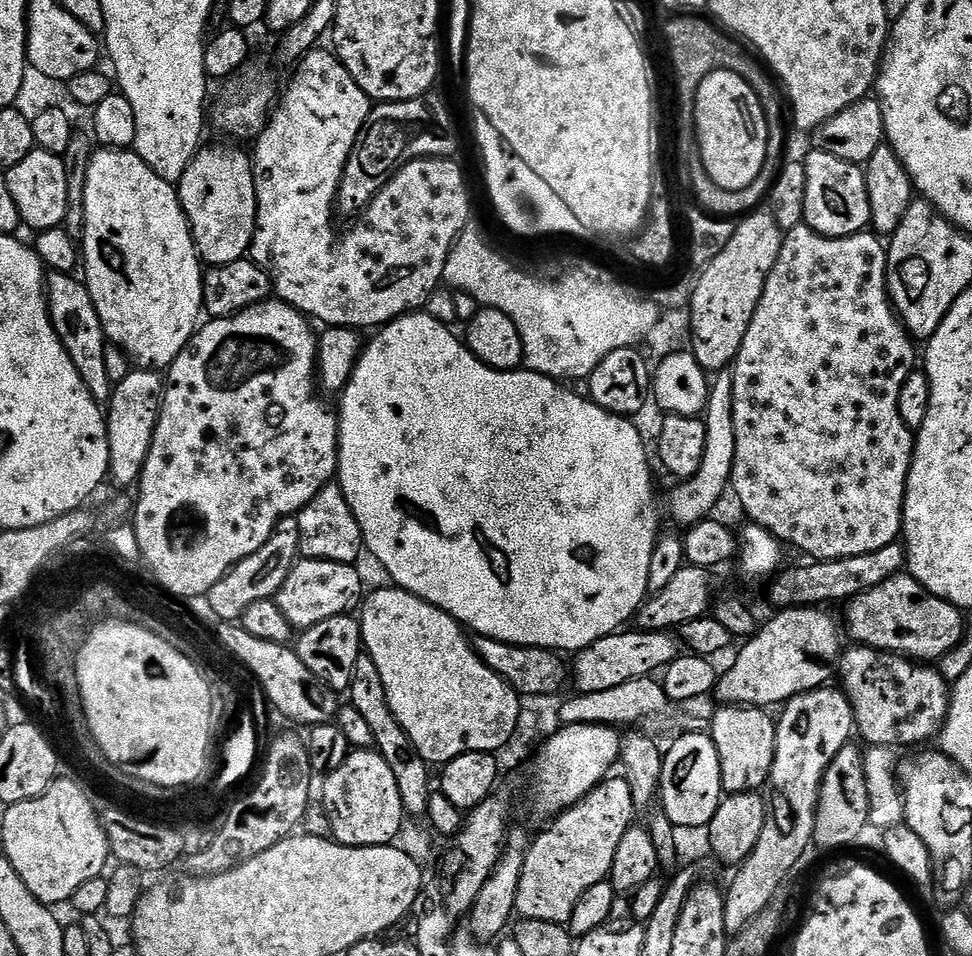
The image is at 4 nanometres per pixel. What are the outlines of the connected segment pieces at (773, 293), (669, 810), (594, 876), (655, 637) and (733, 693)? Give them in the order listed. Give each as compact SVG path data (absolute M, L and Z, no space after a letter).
M799 224L784 233L782 250L778 254L778 262L774 262L774 270L770 270L770 278L766 278L766 286L762 290L762 298L758 302L758 310L754 310L754 318L750 318L750 330L746 330L746 338L742 338L742 346L738 350L736 359L731 365L732 385L734 386L734 466L732 467L732 479L730 481L731 491L736 491L744 512L749 516L748 520L753 525L765 528L770 535L775 536L781 545L789 544L800 552L805 552L808 558L817 560L837 560L838 558L854 558L854 554L874 554L874 550L882 550L882 546L890 546L901 539L904 527L904 495L906 494L906 482L912 465L912 446L914 443L914 432L902 422L902 416L898 414L898 393L902 390L902 382L917 367L918 348L913 337L904 331L904 326L897 316L892 300L888 296L888 249L885 241L879 235L865 230L853 236L823 236L813 230L809 224Z
M685 731L664 752L664 765L658 793L659 807L670 818L672 827L707 829L714 818L722 799L722 770L718 750L711 735L701 732Z
M616 774L605 778L573 808L559 813L549 823L553 824L528 845L518 882L515 915L567 925L578 898L582 898L590 886L598 886L598 882L611 877L618 842L622 842L622 834L633 827L632 815L637 812L634 794L630 794L630 782L626 782L623 775Z
M628 631L612 632L609 636L598 638L598 642L594 642L588 648L581 650L581 652L575 653L575 691L577 693L595 694L598 691L613 689L624 682L631 682L634 679L655 677L657 673L667 668L671 660L675 660L677 656L681 655L681 641L671 631Z
M820 606L807 608L786 608L775 613L776 617L768 625L761 627L747 641L748 644L736 656L732 669L721 675L716 681L714 696L720 699L724 706L739 706L742 708L771 709L771 704L783 706L795 696L801 696L803 692L812 692L815 688L823 688L833 679L837 671L842 655L842 643L840 644L840 632L842 636L842 624L839 619L831 616L831 611Z

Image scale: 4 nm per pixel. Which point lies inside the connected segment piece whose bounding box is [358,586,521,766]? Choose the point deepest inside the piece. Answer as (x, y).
(449, 702)

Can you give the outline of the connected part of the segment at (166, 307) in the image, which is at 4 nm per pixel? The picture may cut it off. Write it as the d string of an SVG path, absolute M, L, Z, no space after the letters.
M100 150L93 155L89 162L89 173L86 174L85 188L85 234L82 241L82 273L88 286L90 298L94 298L94 310L98 310L98 318L102 322L102 330L109 344L116 344L126 353L129 361L136 368L151 368L153 370L167 370L173 362L182 354L182 350L192 341L192 337L198 331L201 323L200 316L204 312L204 299L202 298L202 286L204 285L204 272L200 253L196 250L196 243L192 240L192 227L188 225L188 219L184 208L180 205L180 197L173 185L167 184L135 150Z

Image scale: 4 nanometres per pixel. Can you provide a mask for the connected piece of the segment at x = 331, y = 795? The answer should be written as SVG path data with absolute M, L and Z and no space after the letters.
M357 748L349 751L346 762L342 762L342 766L334 770L334 774L326 777L323 784L322 801L330 818L331 839L336 843L351 848L377 848L383 844L391 845L399 837L400 828L406 821L402 794L398 790L398 782L390 771L390 766L386 766L386 758L382 758L379 752L372 748Z

